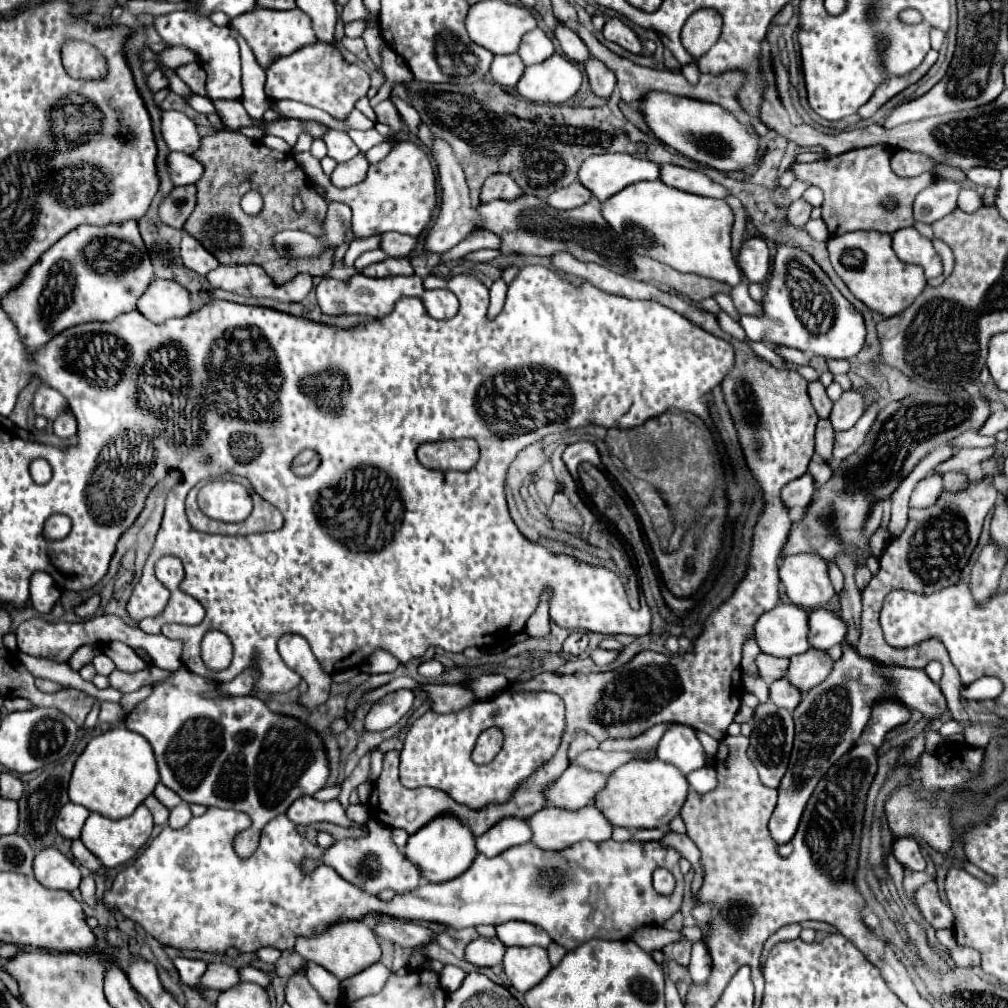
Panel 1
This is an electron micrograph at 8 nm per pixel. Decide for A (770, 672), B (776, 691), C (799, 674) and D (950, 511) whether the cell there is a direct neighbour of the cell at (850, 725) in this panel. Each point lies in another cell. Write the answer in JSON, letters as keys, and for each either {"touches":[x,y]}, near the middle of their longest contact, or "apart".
{"A":"apart","B":{"touches":[797,703]},"C":{"touches":[821,682]},"D":{"touches":[886,662]}}

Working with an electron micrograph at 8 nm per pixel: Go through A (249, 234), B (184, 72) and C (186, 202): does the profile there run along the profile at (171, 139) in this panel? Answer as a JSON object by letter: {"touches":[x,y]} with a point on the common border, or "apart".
{"A":{"touches":[199,145]},"B":"apart","C":"apart"}

